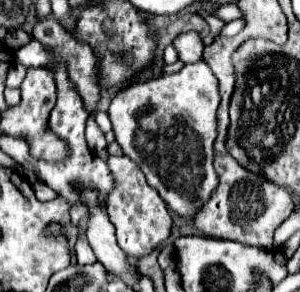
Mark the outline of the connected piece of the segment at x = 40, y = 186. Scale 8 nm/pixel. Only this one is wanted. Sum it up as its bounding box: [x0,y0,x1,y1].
[32,181,57,201]

